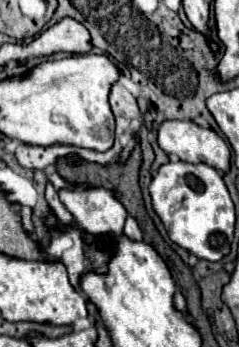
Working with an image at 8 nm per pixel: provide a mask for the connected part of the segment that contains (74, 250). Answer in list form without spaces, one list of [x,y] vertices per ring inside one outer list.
[[[72,226],[72,228],[68,228],[68,236],[72,238],[72,248],[70,250],[66,250],[64,254],[62,254],[62,264],[66,266],[66,270],[68,270],[68,276],[70,276],[70,282],[74,284],[74,288],[78,288],[78,280],[80,280],[80,276],[82,276],[82,272],[86,270],[86,256],[84,256],[84,244],[82,244],[82,240],[80,240],[80,232]]]

